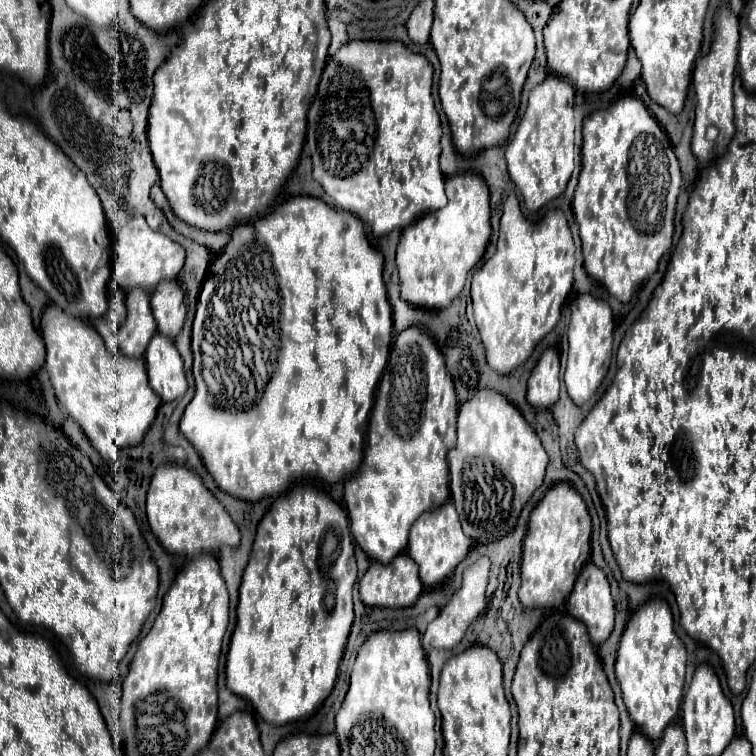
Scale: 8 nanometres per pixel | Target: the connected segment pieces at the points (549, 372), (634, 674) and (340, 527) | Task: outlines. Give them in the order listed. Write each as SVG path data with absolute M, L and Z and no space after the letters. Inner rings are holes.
M546 350L528 378L526 400L534 408L550 408L560 392L560 356L556 350Z
M648 600L640 606L620 640L616 678L620 682L624 704L630 712L632 722L640 732L644 732L652 742L658 742L664 728L680 710L680 698L684 692L686 674L686 648L674 632L674 620L668 604L664 600Z
M293 487L266 512L258 524L250 562L244 570L238 624L232 634L226 684L248 700L272 726L312 716L336 684L338 666L354 620L354 584L358 578L350 526L344 510L330 496L312 487Z

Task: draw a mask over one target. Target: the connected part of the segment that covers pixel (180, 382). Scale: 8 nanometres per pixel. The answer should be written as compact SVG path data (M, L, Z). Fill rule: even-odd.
M156 332L148 344L144 362L148 368L150 386L162 402L172 402L186 394L188 382L182 368L182 356L172 338Z

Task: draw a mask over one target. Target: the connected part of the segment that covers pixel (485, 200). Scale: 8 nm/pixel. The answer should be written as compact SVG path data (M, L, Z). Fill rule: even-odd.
M456 174L446 180L446 194L448 194L448 204L442 210L432 212L430 218L420 218L418 222L410 224L400 238L398 252L396 252L396 264L400 270L400 296L418 308L428 308L428 310L444 310L448 304L460 294L464 288L468 272L480 262L484 256L484 250L488 246L488 240L492 236L492 226L490 226L490 192L486 182L476 176L476 174Z

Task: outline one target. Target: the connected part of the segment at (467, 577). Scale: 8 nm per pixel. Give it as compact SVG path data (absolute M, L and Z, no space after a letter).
M482 558L478 562L474 562L466 572L464 572L464 580L462 586L456 590L456 594L452 596L452 600L440 610L440 614L436 616L436 620L432 620L422 636L422 646L424 650L432 650L432 648L454 648L464 632L468 630L470 622L482 614L486 610L486 586L488 586L488 568L490 568L490 560Z

